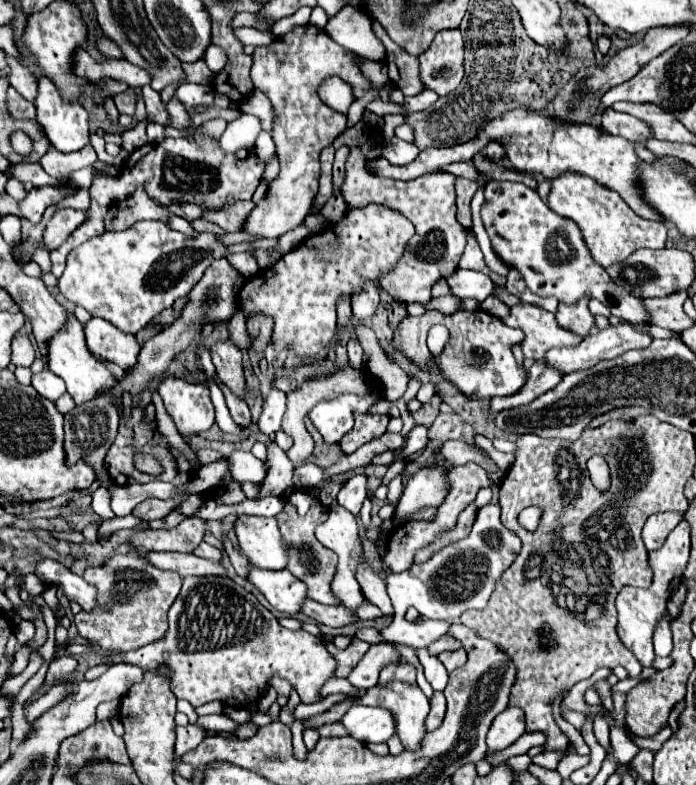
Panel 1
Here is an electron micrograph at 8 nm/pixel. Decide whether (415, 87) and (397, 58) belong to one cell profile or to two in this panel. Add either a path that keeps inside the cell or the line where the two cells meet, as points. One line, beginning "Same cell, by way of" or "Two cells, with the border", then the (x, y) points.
Same cell, by way of (403, 74)

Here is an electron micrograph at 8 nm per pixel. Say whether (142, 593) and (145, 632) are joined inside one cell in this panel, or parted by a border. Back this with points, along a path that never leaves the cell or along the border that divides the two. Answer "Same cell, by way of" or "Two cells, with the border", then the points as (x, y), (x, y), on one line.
Same cell, by way of (146, 631)

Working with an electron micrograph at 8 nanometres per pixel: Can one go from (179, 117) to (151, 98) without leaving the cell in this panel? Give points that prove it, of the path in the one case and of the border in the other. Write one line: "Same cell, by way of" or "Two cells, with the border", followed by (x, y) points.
Two cells, with the border (167, 104), (167, 109), (170, 113), (169, 128)

